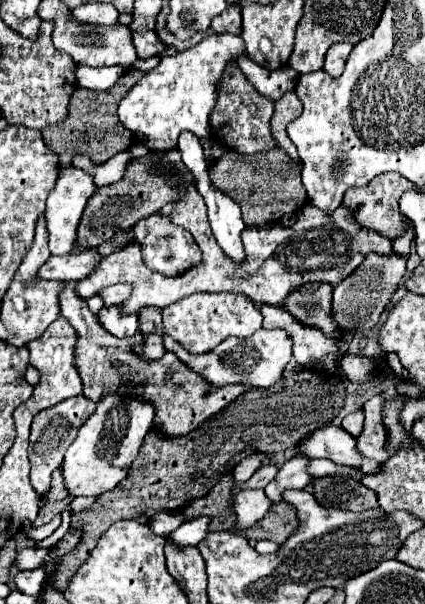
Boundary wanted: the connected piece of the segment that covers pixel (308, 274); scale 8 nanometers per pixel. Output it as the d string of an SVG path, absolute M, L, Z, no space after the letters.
M186 184L184 192L176 200L176 208L170 212L168 218L174 224L180 224L182 228L186 228L194 236L198 246L202 248L204 258L198 266L190 268L186 274L176 276L176 278L160 276L158 272L152 272L142 262L138 242L132 240L122 250L102 256L102 262L98 262L98 270L94 270L90 278L82 278L82 282L76 282L76 294L88 300L90 296L96 296L102 290L102 286L128 282L134 286L134 292L124 302L126 314L140 312L140 308L144 306L164 308L194 292L238 292L238 294L246 294L248 298L256 302L280 306L282 300L294 288L306 282L328 282L332 286L342 282L354 270L346 266L348 258L356 254L366 256L370 250L378 254L390 254L392 250L392 242L386 236L360 226L354 214L350 214L350 210L346 210L344 206L340 206L340 210L334 210L334 214L322 214L322 210L318 210L316 206L306 204L298 210L296 224L290 228L280 228L280 224L276 222L266 224L266 226L244 228L242 242L244 242L246 262L236 266L226 258L216 238L212 236L208 216L206 216L206 206L202 204L202 196L192 184Z

